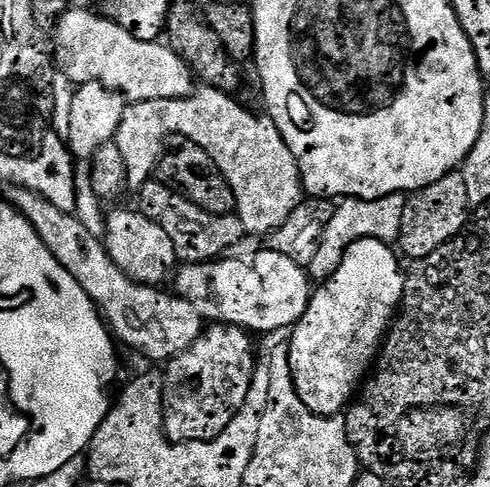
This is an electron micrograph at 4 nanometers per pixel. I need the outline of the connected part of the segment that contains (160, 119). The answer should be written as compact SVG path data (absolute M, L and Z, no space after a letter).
M204 87L200 93L195 92L191 97L179 97L169 101L138 101L129 104L124 110L124 118L114 140L122 151L125 160L125 175L127 184L133 190L139 191L154 173L154 157L152 161L152 144L155 141L164 141L168 133L177 133L177 138L193 141L198 147L202 147L212 156L216 166L222 171L222 175L228 180L228 185L236 196L235 216L244 224L244 232L248 235L267 235L272 230L283 226L291 213L298 208L306 197L304 180L300 178L300 168L278 127L272 118L267 115L255 113L247 109L242 102L231 93L223 93L218 89Z

